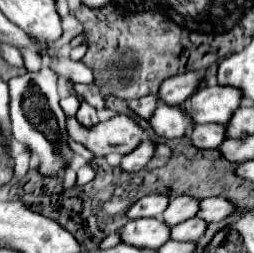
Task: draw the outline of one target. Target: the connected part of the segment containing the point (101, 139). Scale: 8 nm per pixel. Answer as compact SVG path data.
M123 114L113 116L113 118L105 120L105 122L97 122L91 128L85 128L73 116L67 116L67 134L69 134L69 138L81 142L95 156L107 156L111 152L115 152L115 154L127 154L127 152L135 150L141 144L141 138L145 136L145 132L141 130L141 126L133 118L123 116Z

